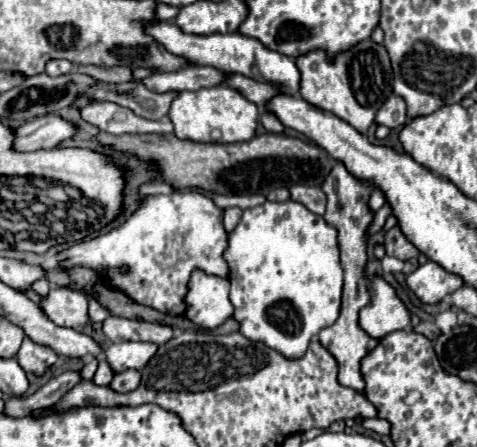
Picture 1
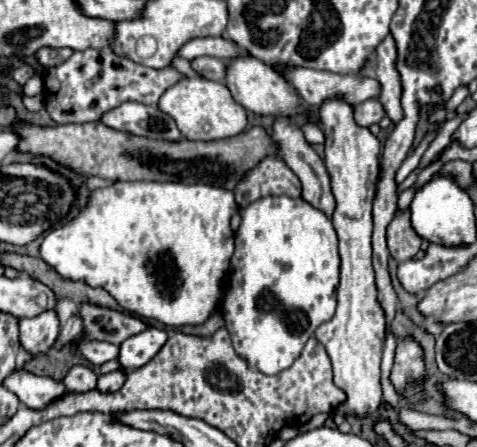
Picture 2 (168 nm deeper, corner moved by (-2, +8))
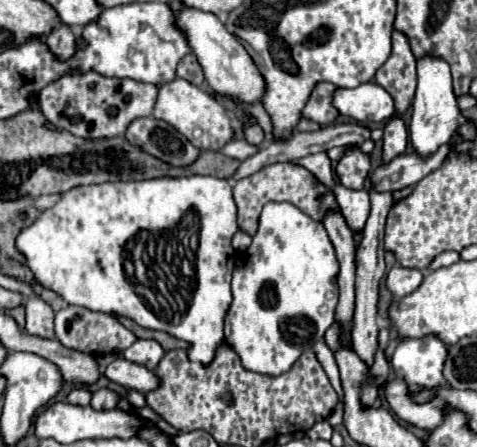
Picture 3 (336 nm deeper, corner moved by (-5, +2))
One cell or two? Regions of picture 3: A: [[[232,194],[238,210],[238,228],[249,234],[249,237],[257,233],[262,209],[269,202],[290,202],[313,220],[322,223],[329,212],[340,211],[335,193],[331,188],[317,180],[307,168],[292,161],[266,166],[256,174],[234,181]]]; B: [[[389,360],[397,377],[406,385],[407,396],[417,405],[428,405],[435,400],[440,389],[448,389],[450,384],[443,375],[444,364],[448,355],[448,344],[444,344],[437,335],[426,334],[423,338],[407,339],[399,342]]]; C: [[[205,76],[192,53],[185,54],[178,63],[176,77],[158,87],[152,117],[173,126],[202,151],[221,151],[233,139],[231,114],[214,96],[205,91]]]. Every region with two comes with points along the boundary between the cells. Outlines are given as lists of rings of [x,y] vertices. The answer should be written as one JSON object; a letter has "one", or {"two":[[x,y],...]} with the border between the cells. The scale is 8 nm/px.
{"A":"one","B":"one","C":{"two":[[175,77],[180,77],[202,87]]}}

